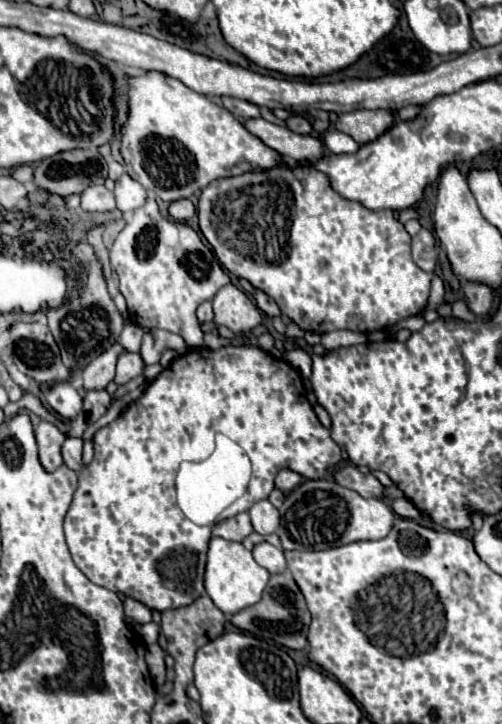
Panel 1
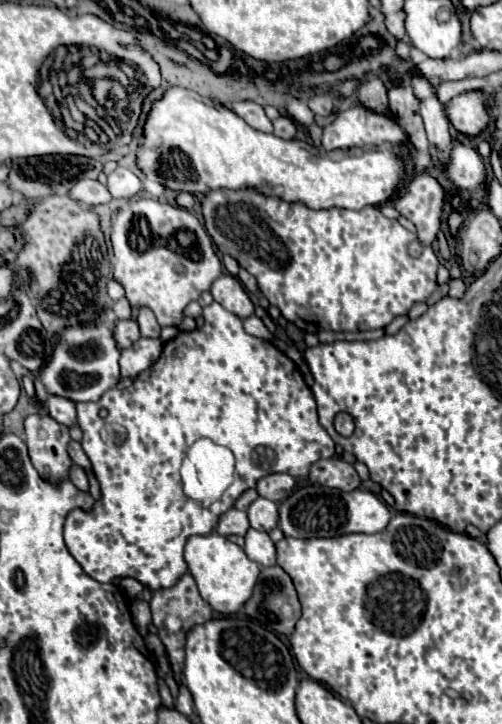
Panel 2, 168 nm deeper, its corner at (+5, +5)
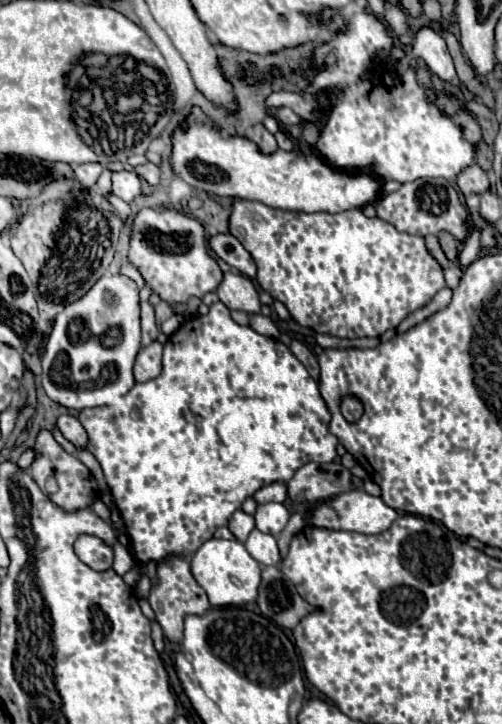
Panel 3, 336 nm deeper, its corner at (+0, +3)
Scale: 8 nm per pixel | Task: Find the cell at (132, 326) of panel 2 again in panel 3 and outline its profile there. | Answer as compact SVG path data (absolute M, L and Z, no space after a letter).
M149 301L141 303L141 329L143 329L143 345L151 345L159 335L159 329L155 323L155 309Z

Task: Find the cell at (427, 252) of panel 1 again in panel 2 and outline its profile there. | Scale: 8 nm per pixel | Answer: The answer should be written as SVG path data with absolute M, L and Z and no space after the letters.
M420 175L406 185L406 191L394 201L394 207L416 225L418 243L430 247L440 231L440 217L446 193L434 177Z

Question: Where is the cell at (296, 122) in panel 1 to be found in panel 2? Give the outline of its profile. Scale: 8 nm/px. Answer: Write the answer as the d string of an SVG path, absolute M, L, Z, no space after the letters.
M280 115L274 119L274 135L280 139L292 139L296 135L296 125L288 115Z

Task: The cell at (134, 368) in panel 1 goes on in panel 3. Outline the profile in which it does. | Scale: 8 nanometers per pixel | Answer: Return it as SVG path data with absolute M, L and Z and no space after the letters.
M153 341L149 347L143 347L137 355L135 369L133 369L135 381L143 383L157 377L161 373L161 355L163 355L163 347L157 341Z

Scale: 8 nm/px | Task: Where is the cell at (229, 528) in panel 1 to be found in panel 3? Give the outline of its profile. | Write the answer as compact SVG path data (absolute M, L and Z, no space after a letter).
M237 509L237 511L231 515L231 519L229 519L227 527L229 527L229 531L235 535L235 539L237 539L237 541L245 543L245 541L247 541L247 537L249 537L249 533L251 533L251 531L253 531L253 527L255 527L255 519L253 519L251 515L247 515L245 511Z

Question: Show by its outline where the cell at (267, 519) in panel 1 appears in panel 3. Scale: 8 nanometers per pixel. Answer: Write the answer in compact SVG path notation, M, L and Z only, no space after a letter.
M265 503L257 507L255 527L263 533L277 537L287 525L287 519L289 519L289 511L283 503Z

